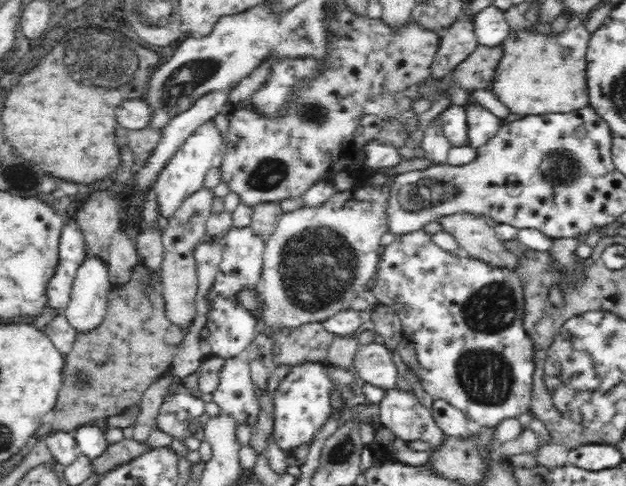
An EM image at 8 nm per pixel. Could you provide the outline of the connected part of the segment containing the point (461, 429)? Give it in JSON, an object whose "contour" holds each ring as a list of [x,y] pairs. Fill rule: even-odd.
{"contour":[[[441,397],[433,398],[431,409],[433,419],[443,432],[451,435],[469,435],[469,421],[459,406]]]}

